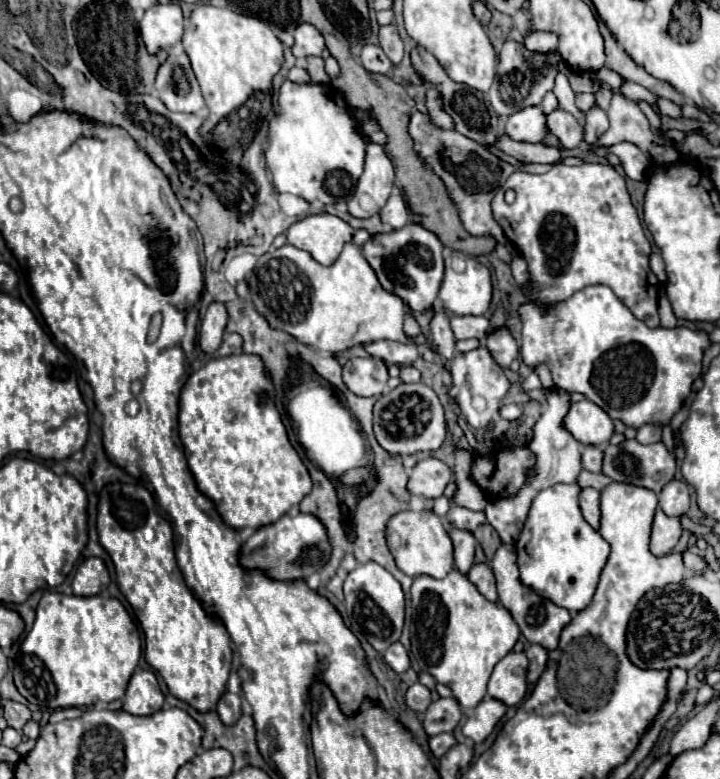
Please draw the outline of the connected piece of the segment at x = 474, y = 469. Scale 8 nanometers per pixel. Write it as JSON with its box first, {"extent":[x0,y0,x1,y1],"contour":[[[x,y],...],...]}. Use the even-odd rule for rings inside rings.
{"extent":[471,435,535,499],"contour":[[[503,435],[493,439],[493,445],[497,447],[495,453],[475,455],[473,465],[471,465],[471,479],[489,499],[495,499],[495,491],[497,491],[497,497],[501,497],[501,499],[503,497],[515,497],[515,493],[519,493],[519,489],[523,489],[523,485],[527,485],[529,473],[535,469],[535,455],[531,453],[529,447],[505,445]]]}

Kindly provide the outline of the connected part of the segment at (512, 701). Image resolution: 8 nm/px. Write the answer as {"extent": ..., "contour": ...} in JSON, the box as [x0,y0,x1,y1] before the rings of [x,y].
{"extent":[487,651,527,705],"contour":[[[511,651],[493,669],[487,693],[505,705],[517,705],[527,693],[527,657]]]}

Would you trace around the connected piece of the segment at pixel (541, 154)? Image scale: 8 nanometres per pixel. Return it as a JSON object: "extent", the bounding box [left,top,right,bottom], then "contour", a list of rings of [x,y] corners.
{"extent":[497,137,561,163],"contour":[[[501,137],[497,141],[497,147],[521,163],[559,163],[561,161],[559,149],[545,147],[541,143],[537,143],[537,145],[517,143],[517,141],[511,141],[509,137]]]}

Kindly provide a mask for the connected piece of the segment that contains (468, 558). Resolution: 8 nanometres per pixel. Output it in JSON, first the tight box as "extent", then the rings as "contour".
{"extent":[449,529,475,575],"contour":[[[451,529],[449,531],[453,539],[453,549],[455,549],[455,569],[463,575],[471,571],[471,565],[475,563],[475,539],[467,531]]]}

